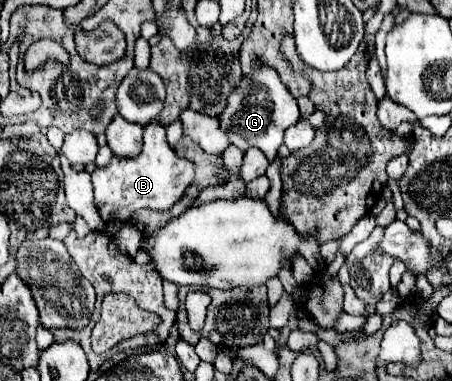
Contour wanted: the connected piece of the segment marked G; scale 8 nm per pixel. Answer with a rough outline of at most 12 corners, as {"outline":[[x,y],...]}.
{"outline":[[255,61],[219,125],[233,143],[277,157],[299,121],[277,71]]}

